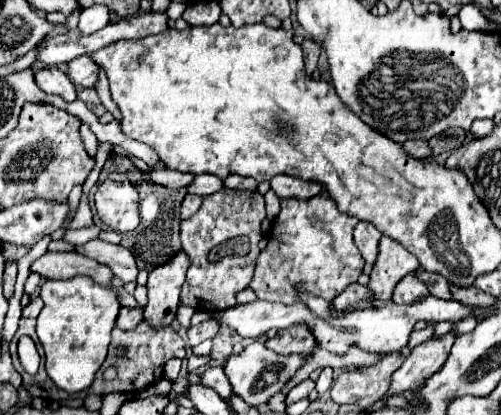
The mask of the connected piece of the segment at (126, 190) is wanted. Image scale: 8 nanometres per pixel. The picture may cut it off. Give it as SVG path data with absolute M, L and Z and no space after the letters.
M112 174L102 182L96 192L98 216L116 232L136 230L138 216L138 192L128 182L126 174Z

